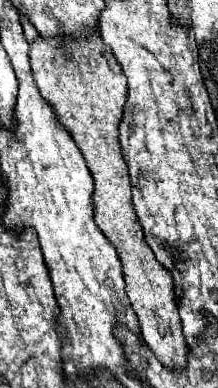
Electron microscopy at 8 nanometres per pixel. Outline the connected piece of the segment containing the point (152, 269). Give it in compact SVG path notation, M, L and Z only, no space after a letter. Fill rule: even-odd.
M100 36L84 40L44 40L30 44L30 62L36 86L52 106L58 122L68 130L80 148L94 178L94 220L104 236L116 246L124 268L126 294L138 316L142 338L160 364L168 370L184 370L188 346L182 336L182 322L174 294L172 274L156 260L148 246L142 224L132 208L132 186L128 166L118 140L118 124L126 102L126 80L112 52L104 48Z

